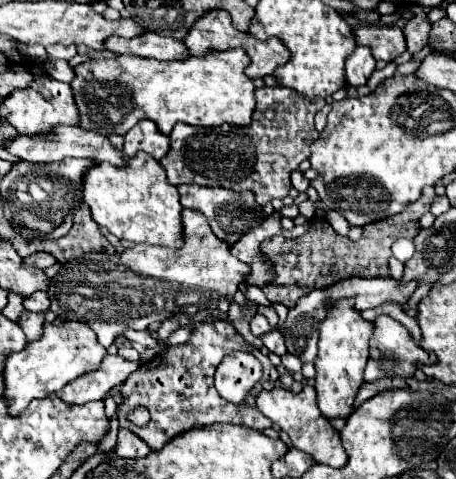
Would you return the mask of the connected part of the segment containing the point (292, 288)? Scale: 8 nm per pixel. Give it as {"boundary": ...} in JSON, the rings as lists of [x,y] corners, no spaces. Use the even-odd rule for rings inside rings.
{"boundary":[[[425,187],[421,197],[407,205],[407,209],[399,215],[393,215],[391,219],[383,219],[379,223],[371,223],[365,227],[363,237],[355,243],[349,237],[341,237],[333,231],[333,227],[319,217],[313,217],[315,227],[305,233],[303,237],[297,239],[277,239],[277,237],[269,237],[263,241],[263,253],[273,261],[273,267],[277,271],[277,277],[271,285],[267,285],[263,289],[263,293],[267,295],[269,301],[273,303],[283,303],[287,307],[293,307],[295,301],[309,293],[311,289],[325,289],[331,287],[335,281],[339,279],[347,279],[347,277],[391,277],[387,271],[387,259],[391,257],[391,245],[393,241],[407,237],[413,239],[419,233],[419,219],[421,215],[425,215],[431,207],[435,199],[435,189],[433,187]],[[385,267],[385,271],[381,269]]]}

